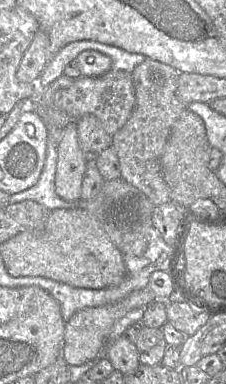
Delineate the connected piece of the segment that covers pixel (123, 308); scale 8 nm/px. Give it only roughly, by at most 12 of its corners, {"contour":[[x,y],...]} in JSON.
{"contour":[[148,289],[65,323],[62,358],[71,366],[94,359],[114,323],[155,300]]}

